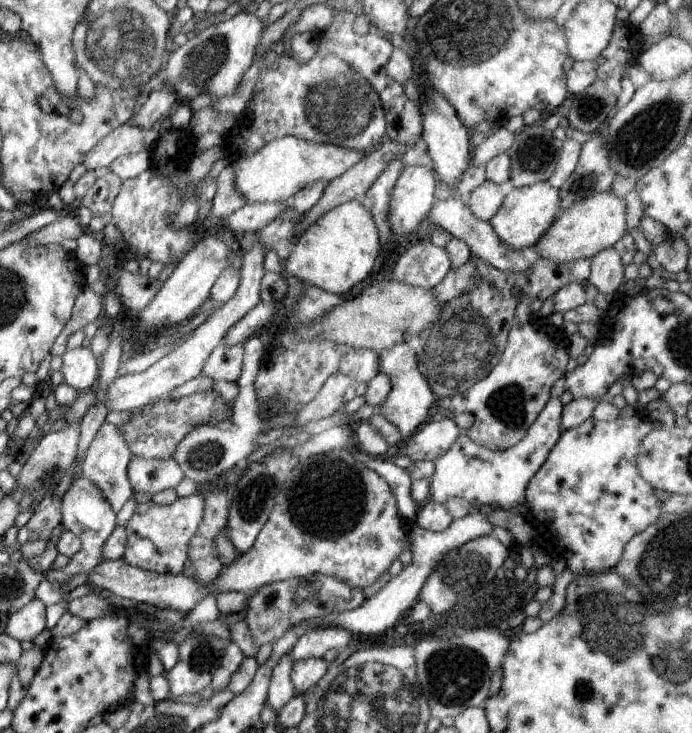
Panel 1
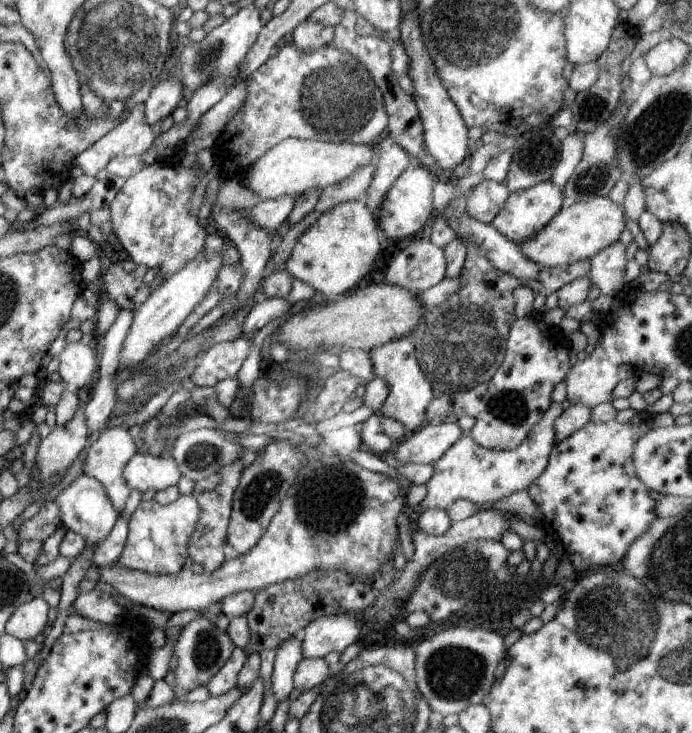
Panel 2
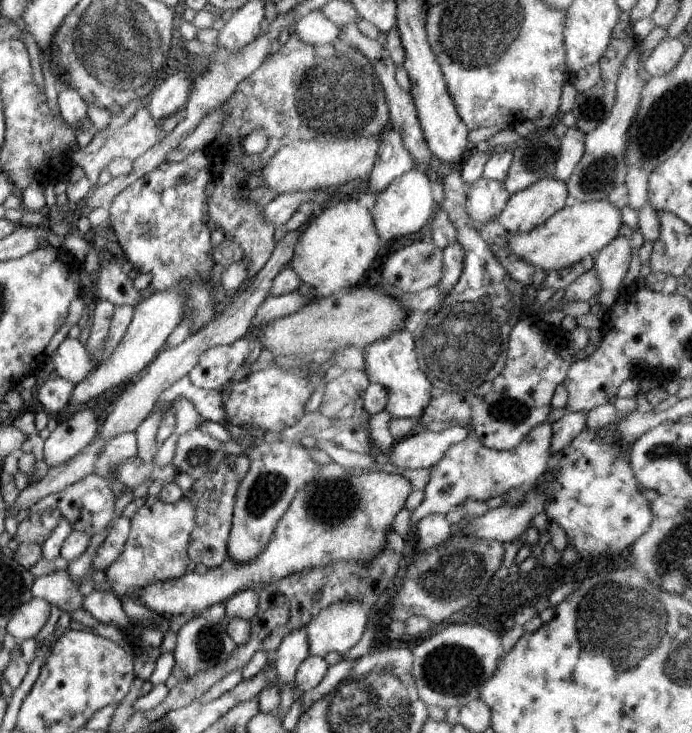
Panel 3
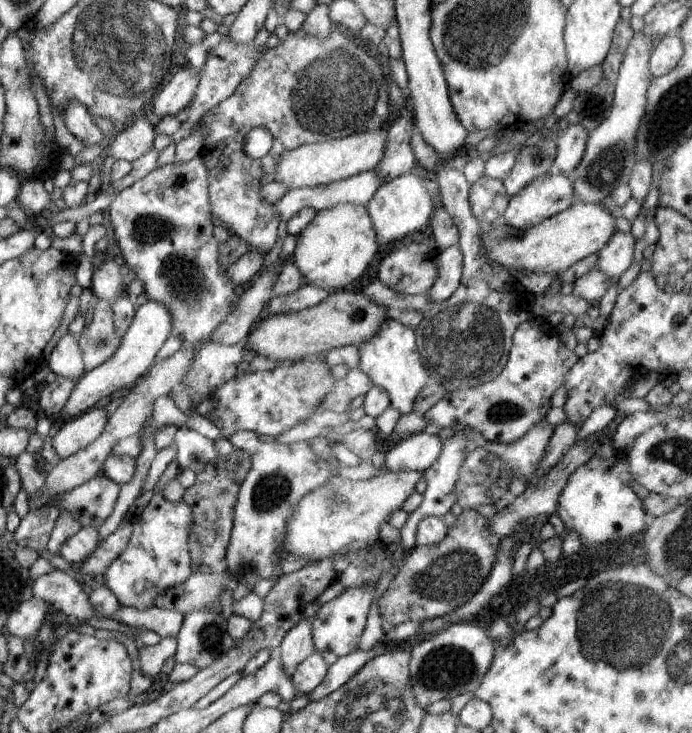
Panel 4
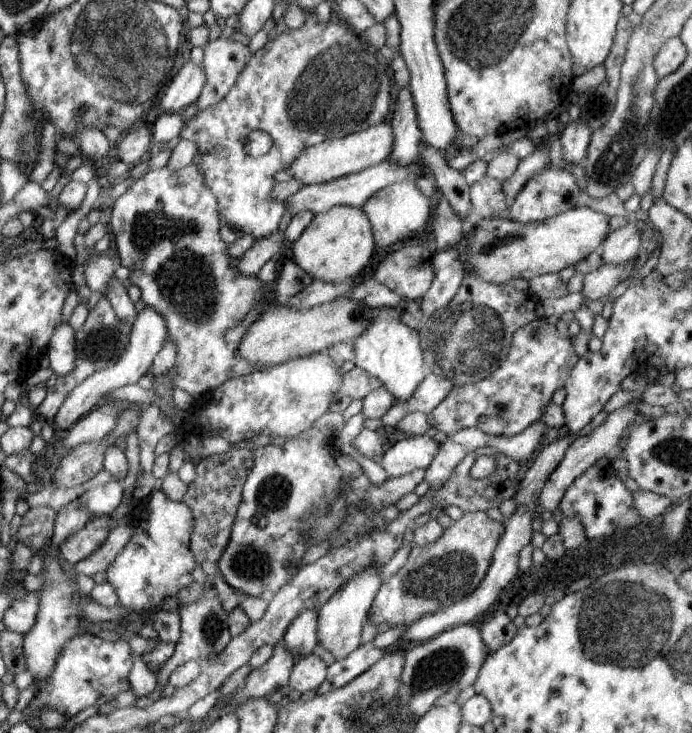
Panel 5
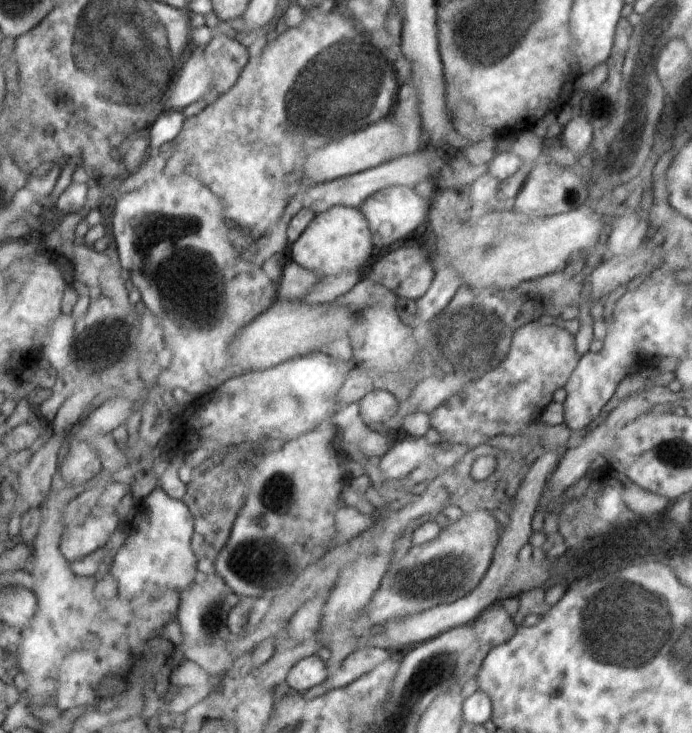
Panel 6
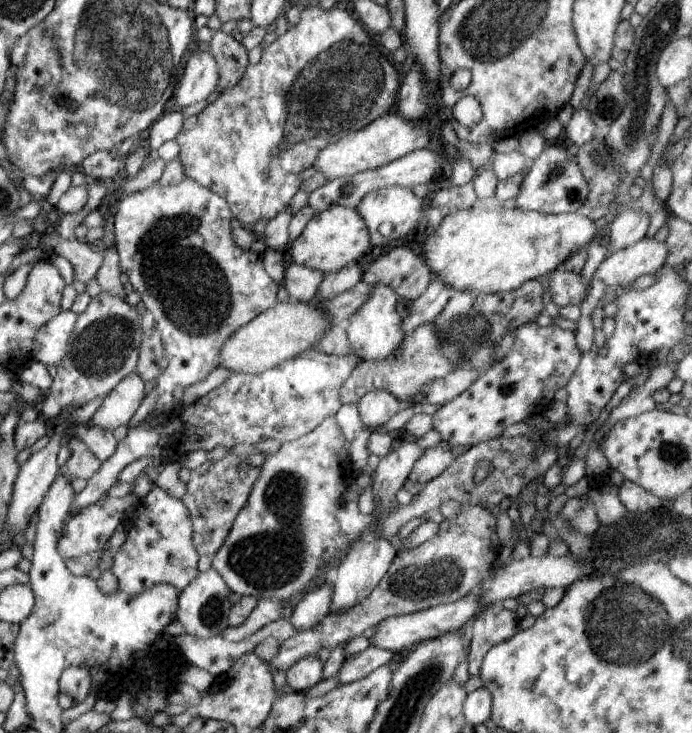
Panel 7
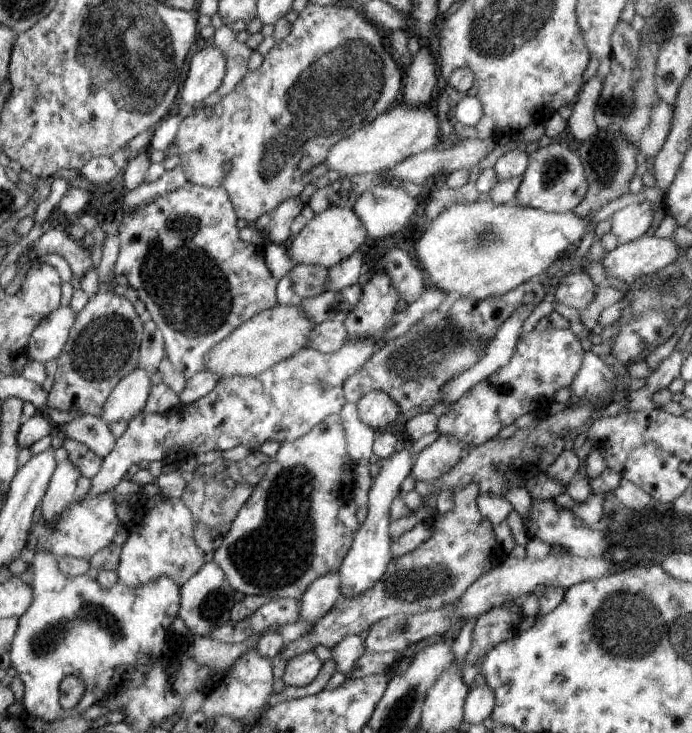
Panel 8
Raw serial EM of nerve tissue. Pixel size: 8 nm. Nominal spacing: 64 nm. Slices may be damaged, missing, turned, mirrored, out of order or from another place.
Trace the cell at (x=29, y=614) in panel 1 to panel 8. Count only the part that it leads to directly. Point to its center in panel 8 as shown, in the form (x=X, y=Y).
(x=9, y=600)

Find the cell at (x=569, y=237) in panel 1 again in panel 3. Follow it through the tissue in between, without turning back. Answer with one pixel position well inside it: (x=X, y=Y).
(x=580, y=230)

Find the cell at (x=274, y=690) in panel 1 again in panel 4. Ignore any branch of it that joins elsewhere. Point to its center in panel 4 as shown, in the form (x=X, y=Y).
(x=297, y=645)

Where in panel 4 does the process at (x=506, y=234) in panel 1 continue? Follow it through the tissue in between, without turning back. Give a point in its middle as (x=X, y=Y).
(x=543, y=197)

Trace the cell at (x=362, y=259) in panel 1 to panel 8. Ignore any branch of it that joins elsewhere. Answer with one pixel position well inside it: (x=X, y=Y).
(x=332, y=234)

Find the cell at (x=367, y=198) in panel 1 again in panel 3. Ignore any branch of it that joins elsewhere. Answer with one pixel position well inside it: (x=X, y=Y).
(x=393, y=160)

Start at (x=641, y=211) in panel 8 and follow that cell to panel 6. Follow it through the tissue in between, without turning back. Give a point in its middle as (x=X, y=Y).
(x=628, y=234)

